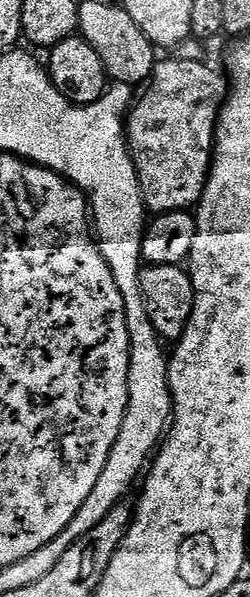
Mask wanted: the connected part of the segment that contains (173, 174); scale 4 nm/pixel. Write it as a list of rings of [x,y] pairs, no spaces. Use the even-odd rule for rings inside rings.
[[[159,58],[147,91],[137,96],[128,112],[126,145],[138,174],[142,202],[151,212],[184,211],[202,199],[214,154],[218,114],[228,90],[227,76],[218,71],[194,59]]]

